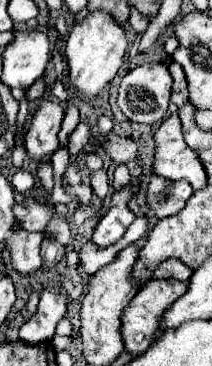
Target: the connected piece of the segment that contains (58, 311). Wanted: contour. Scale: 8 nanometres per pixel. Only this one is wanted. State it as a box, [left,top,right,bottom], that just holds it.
[20,288,66,344]

